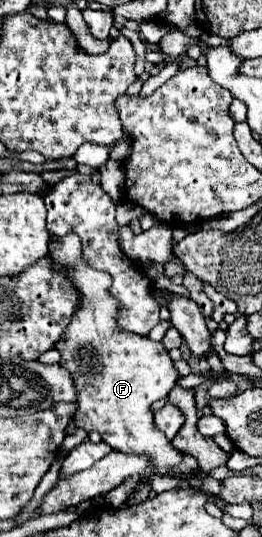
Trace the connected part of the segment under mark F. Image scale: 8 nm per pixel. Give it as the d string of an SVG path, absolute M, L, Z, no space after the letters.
M65 235L61 241L49 243L51 257L67 267L67 273L81 291L81 307L73 315L67 335L55 345L61 351L61 361L79 393L75 423L85 431L97 431L105 443L123 453L143 453L153 461L153 473L165 475L173 471L173 477L191 479L197 469L197 461L189 455L181 455L175 447L159 433L153 423L153 413L149 405L157 399L165 399L179 379L177 369L169 353L161 343L151 341L135 333L123 333L117 329L117 307L119 303L109 295L107 285L111 285L109 273L91 269L81 261L81 239L77 235Z

